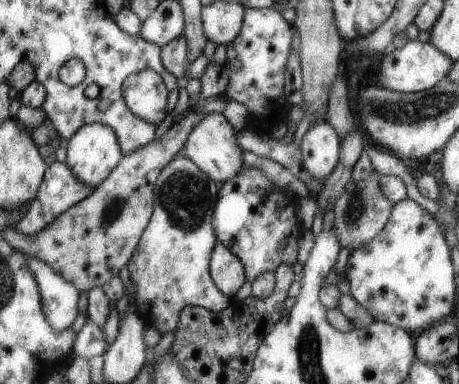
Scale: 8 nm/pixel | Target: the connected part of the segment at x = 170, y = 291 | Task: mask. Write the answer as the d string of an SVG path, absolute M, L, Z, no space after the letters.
M177 156L171 161L156 181L158 199L156 210L153 212L148 229L144 231L139 248L133 254L128 268L138 288L136 295L138 310L144 317L144 322L153 324L161 334L169 330L175 332L179 326L181 312L190 305L221 313L233 304L233 300L216 286L211 274L212 254L219 244L216 230L212 226L212 219L215 217L216 205L220 199L220 188L221 185L209 177L209 174L206 174L191 159L183 156Z

